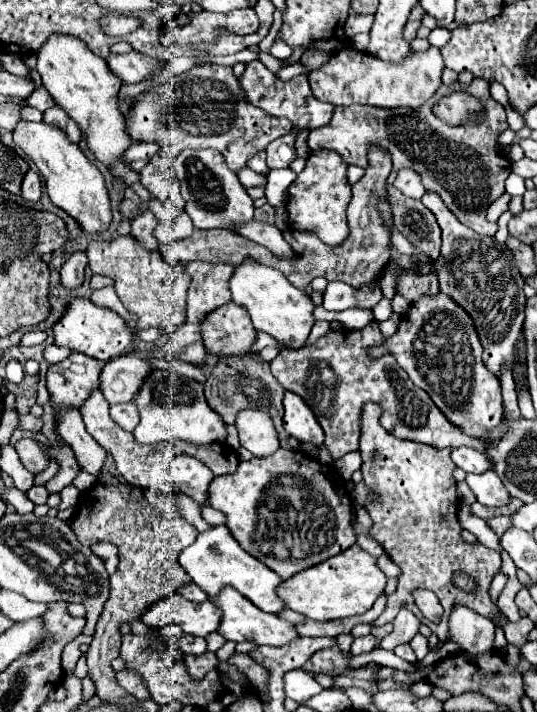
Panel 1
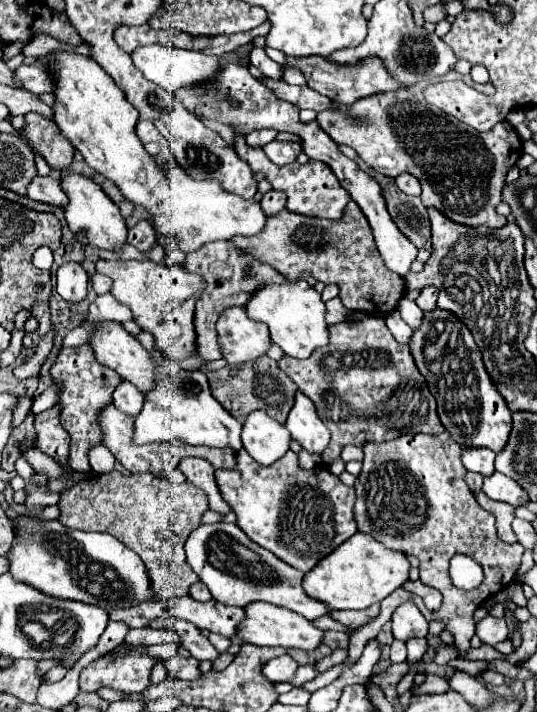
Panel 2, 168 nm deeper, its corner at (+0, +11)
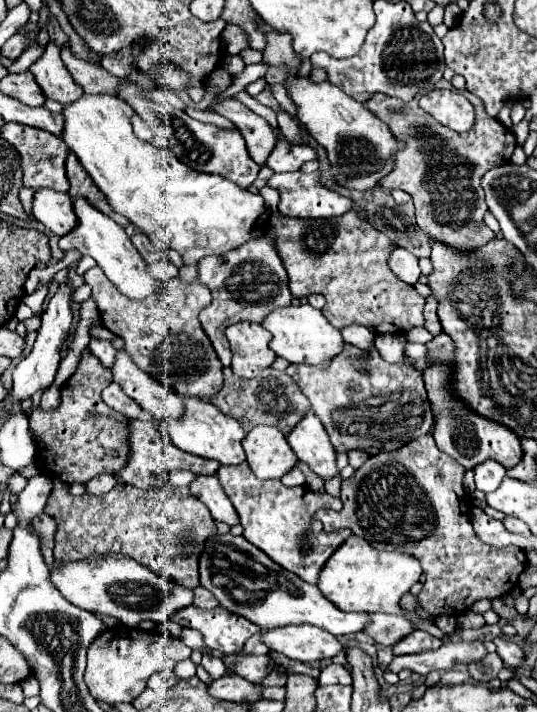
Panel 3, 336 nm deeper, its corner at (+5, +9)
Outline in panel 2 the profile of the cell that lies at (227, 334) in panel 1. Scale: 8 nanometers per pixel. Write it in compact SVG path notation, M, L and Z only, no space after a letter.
M227 307L217 325L217 341L223 347L223 359L229 365L239 365L245 361L253 361L271 345L267 325L259 321L251 321L241 307Z

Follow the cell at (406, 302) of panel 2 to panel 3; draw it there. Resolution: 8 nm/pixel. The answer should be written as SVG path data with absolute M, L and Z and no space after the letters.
M418 327L418 329L410 329L410 331L406 331L404 333L404 337L412 343L422 343L422 345L426 345L426 343L430 343L430 339L432 339L432 335L424 329L424 327Z

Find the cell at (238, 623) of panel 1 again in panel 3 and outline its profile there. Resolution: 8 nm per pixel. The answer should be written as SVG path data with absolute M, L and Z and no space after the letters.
M288 625L272 629L262 637L262 643L302 663L332 659L342 651L342 645L334 635L314 625Z

